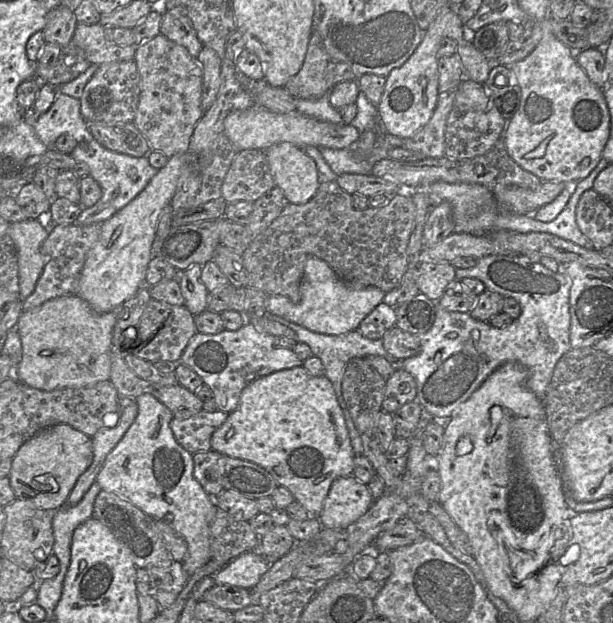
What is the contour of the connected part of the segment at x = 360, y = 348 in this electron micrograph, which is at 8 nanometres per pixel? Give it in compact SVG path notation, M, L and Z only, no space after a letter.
M265 311L264 316L270 320L275 320L279 319L279 323L282 323L285 326L288 326L291 328L293 331L295 331L298 340L301 342L304 342L309 345L311 348L311 351L313 355L317 356L321 361L325 369L325 376L331 381L333 388L335 390L335 394L337 397L337 401L342 409L345 422L347 425L347 429L349 432L349 437L352 445L352 449L355 453L357 454L362 454L363 452L363 445L362 445L362 440L361 437L356 429L356 426L352 420L352 417L347 409L347 406L345 404L345 401L343 399L342 395L342 378L343 374L345 371L345 367L347 362L354 358L354 357L367 357L367 356L382 356L385 357L387 360L390 362L396 362L393 357L391 357L385 350L382 340L371 340L366 337L364 337L359 330L352 330L344 334L339 334L339 335L328 335L328 334L322 334L318 332L314 332L312 330L309 330L299 324L296 324L294 322L291 322L287 319L285 319L282 316L279 316L277 314L271 313L269 311Z

